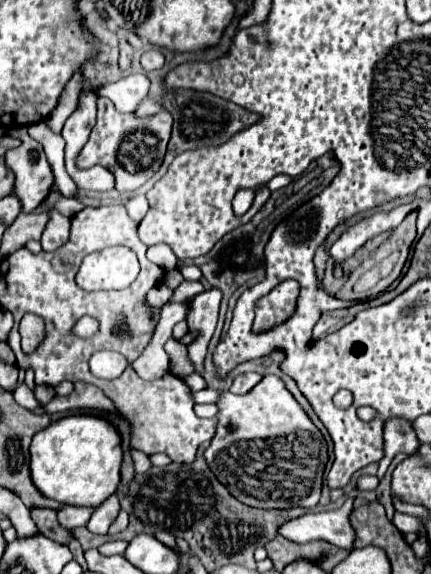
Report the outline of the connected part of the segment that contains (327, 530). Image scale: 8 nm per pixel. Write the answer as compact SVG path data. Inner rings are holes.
M347 501L339 511L319 511L289 519L279 527L279 535L295 543L307 543L311 539L329 541L341 549L353 549L355 533L347 521L353 509L353 501Z

